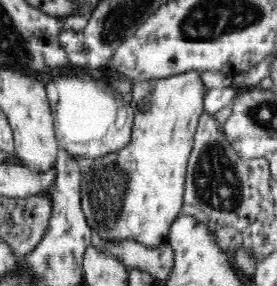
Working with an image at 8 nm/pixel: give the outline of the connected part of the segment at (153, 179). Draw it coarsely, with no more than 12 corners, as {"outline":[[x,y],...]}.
{"outline":[[201,72],[135,81],[134,129],[82,168],[105,245],[160,248],[182,212]]}

